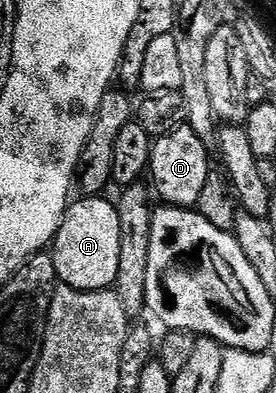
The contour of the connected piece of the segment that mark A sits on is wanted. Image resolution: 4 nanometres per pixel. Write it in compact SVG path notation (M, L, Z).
M103 195L73 199L64 211L64 221L50 245L56 279L63 287L83 292L111 289L118 278L118 262L122 258L122 222L120 209Z

